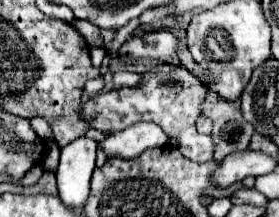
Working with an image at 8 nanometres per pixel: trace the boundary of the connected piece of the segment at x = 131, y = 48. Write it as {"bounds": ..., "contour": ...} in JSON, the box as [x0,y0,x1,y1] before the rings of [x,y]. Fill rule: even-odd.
{"bounds":[121,30,179,62],"contour":[[[169,30],[147,32],[143,38],[131,36],[121,48],[121,54],[129,54],[135,58],[157,58],[161,62],[177,56],[179,38]]]}

